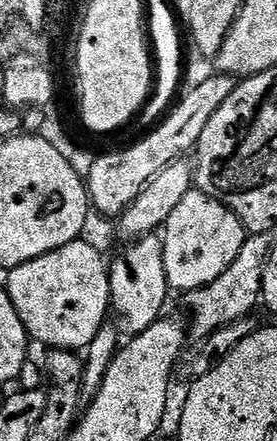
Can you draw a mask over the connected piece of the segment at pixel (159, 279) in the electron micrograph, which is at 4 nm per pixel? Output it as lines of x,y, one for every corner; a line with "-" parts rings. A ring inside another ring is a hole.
150,234
132,241
133,244
125,252
122,260
108,265
109,269
109,295
111,308
121,319
121,328
126,332
126,337
138,336
143,330
150,328
162,315
161,307
165,299
171,295
169,279
165,273
163,250
165,245
162,237

